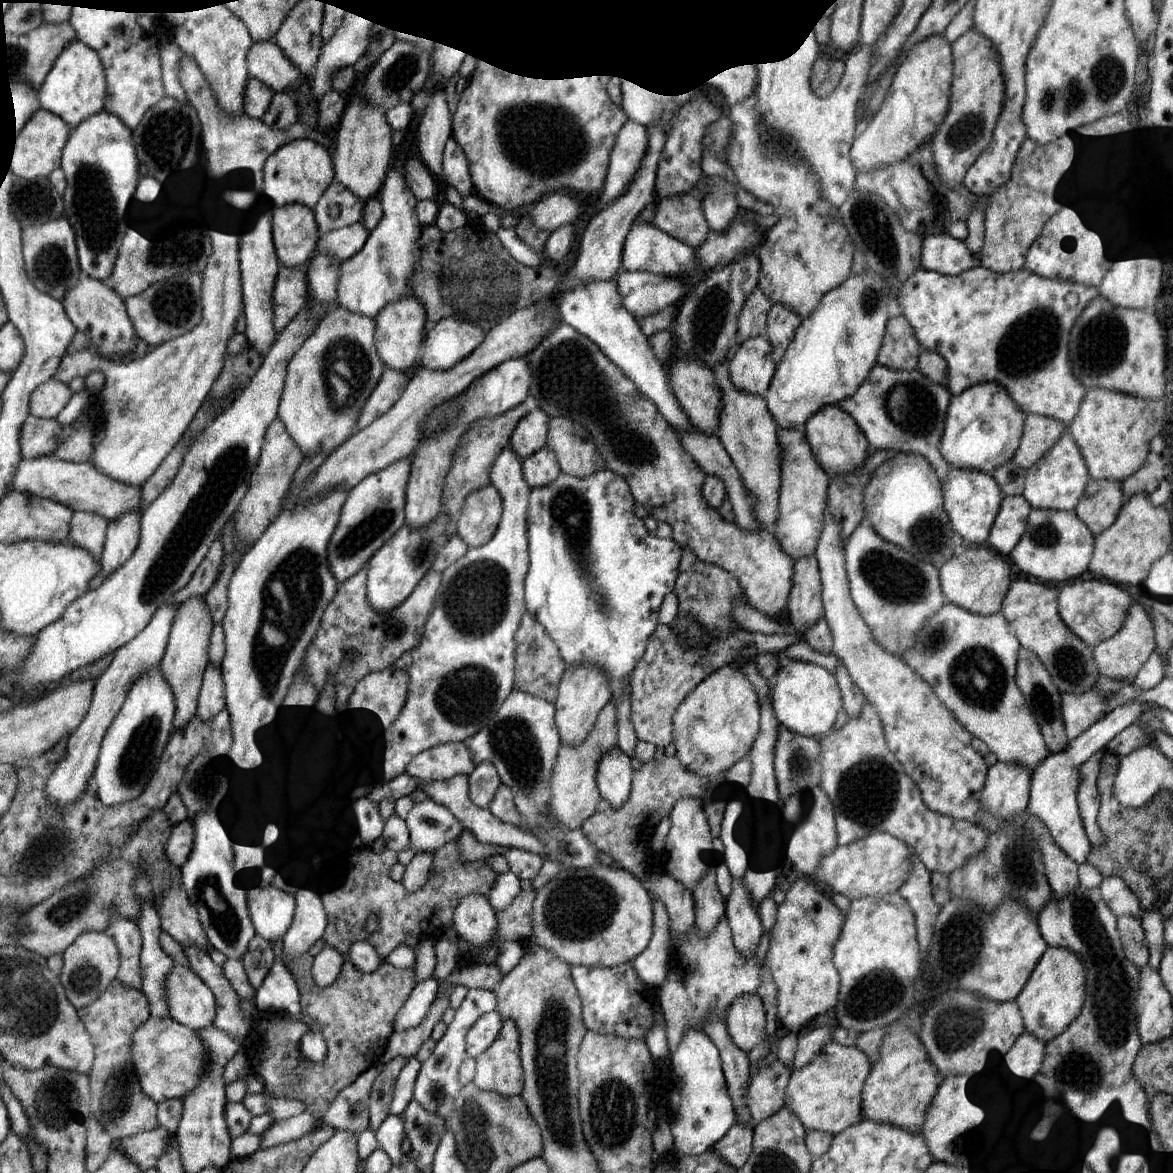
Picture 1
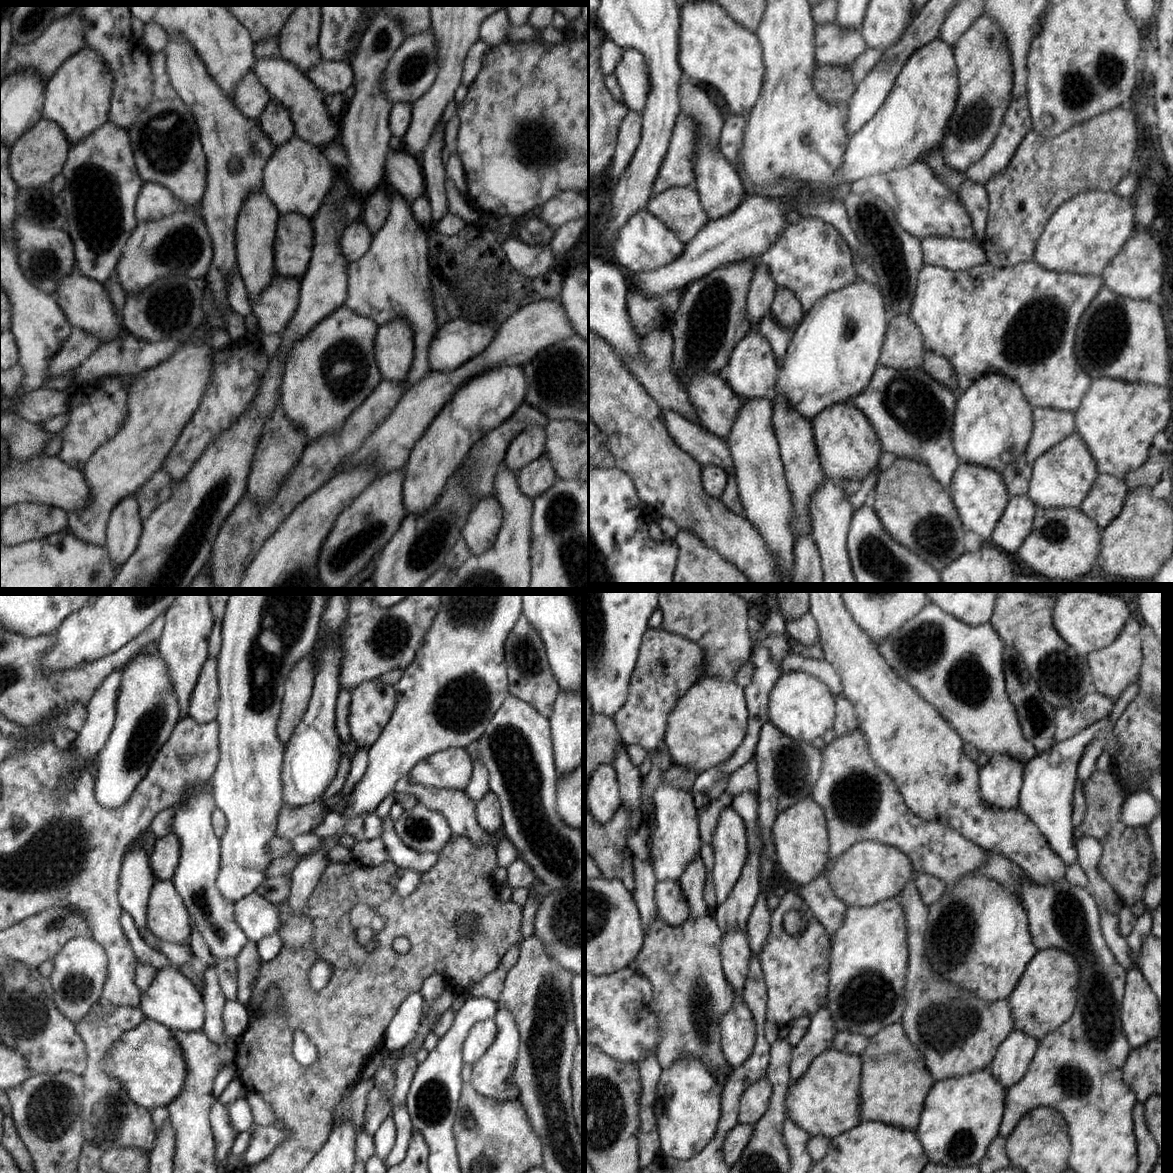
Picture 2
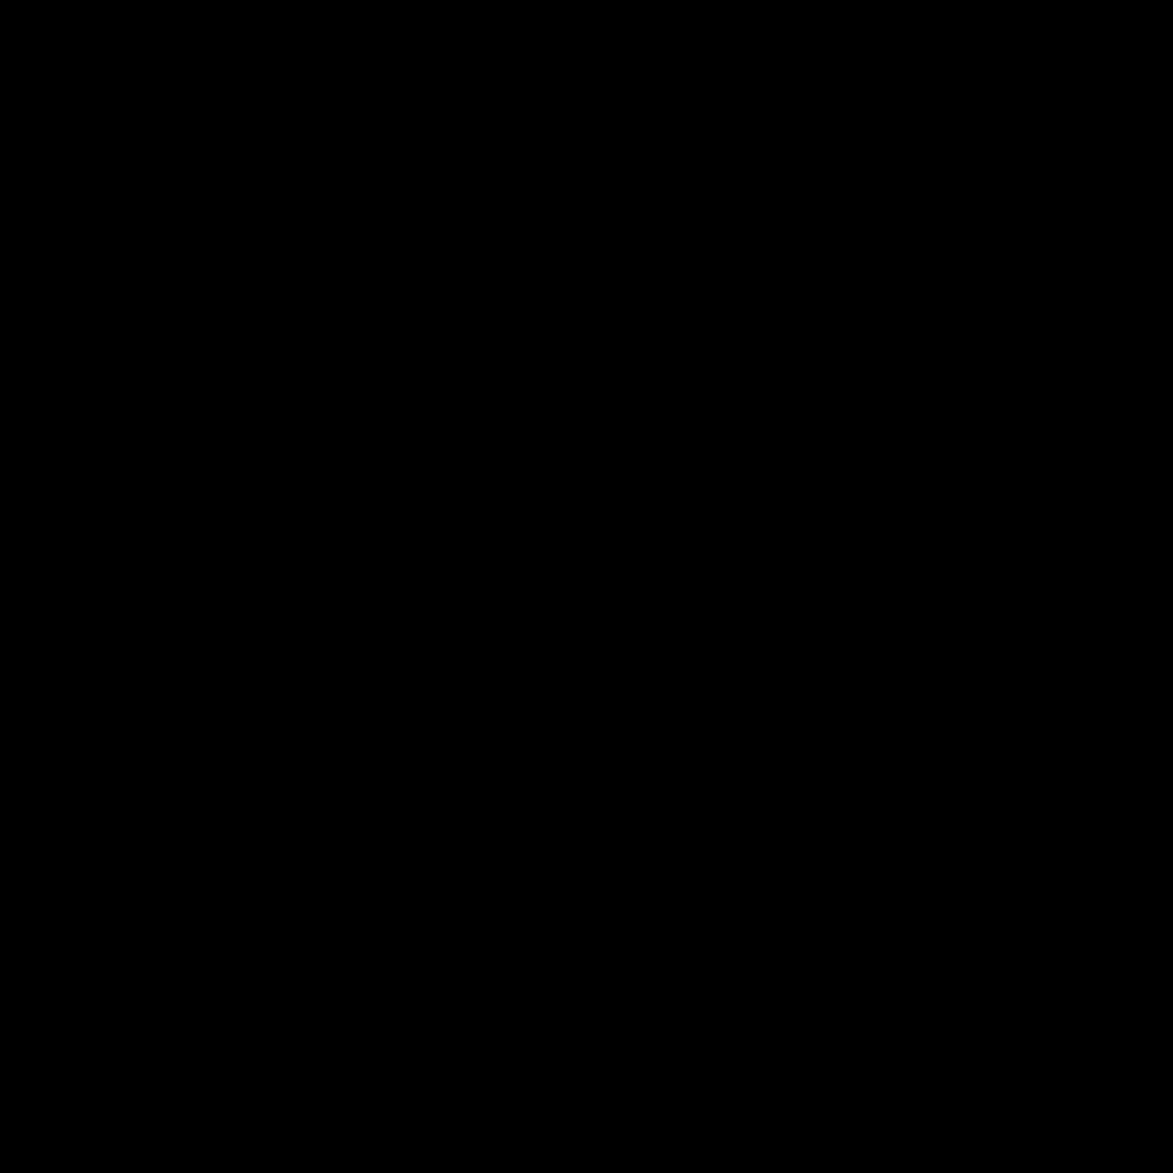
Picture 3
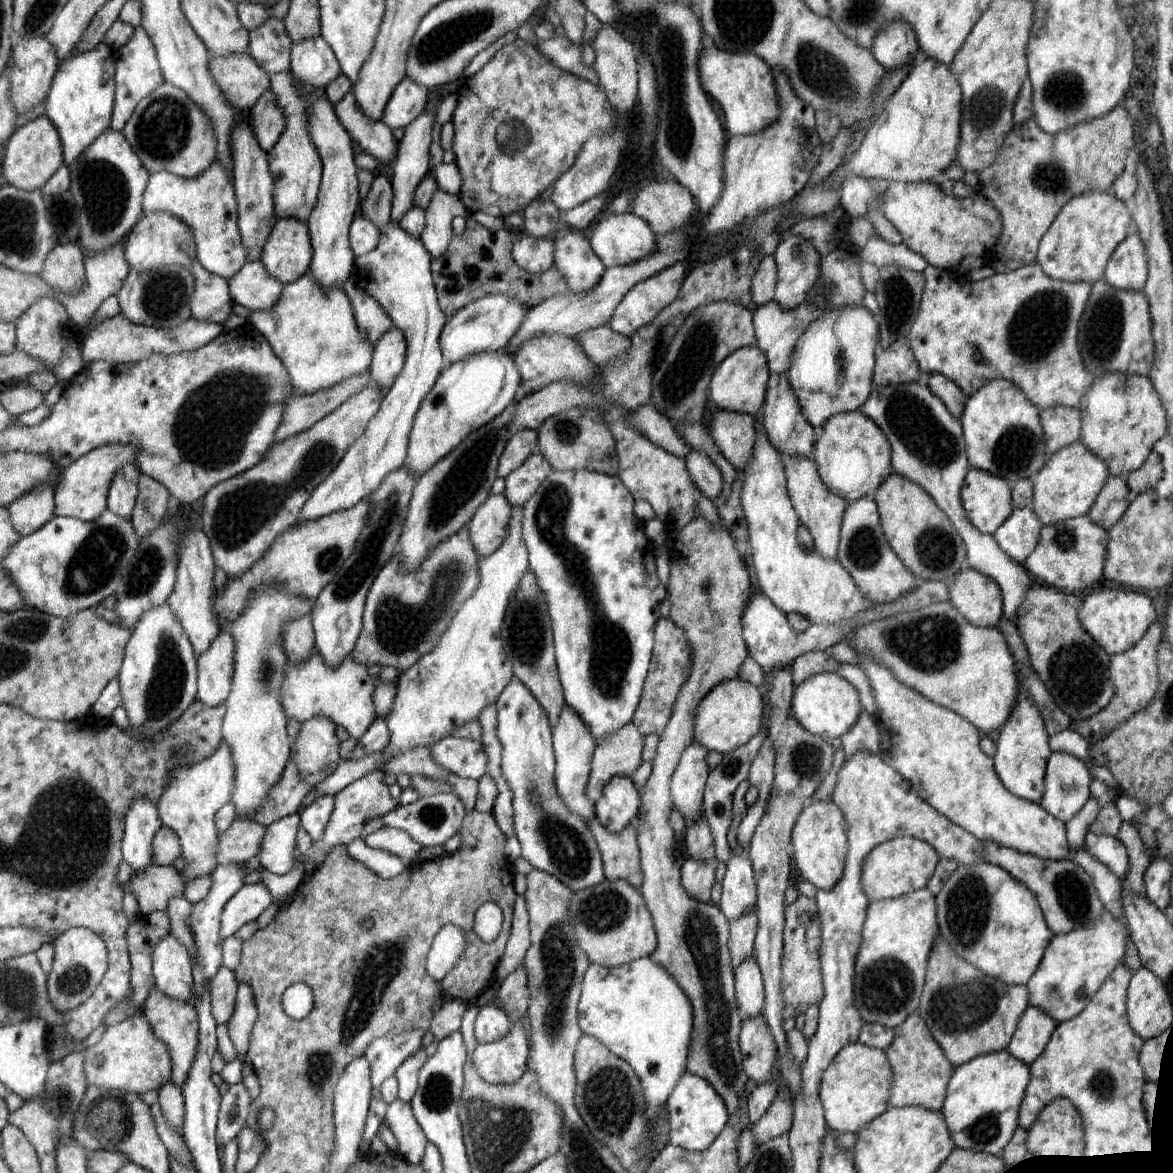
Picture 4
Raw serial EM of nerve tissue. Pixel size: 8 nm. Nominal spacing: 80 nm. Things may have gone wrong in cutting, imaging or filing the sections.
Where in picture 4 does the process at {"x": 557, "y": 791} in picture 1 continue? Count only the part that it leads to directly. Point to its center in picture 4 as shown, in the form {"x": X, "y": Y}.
{"x": 621, "y": 755}

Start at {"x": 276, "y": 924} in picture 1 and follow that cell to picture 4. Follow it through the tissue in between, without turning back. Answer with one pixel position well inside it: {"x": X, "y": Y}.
{"x": 250, "y": 903}

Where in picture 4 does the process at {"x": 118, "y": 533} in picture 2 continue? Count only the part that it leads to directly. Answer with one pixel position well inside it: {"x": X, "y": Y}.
{"x": 122, "y": 500}

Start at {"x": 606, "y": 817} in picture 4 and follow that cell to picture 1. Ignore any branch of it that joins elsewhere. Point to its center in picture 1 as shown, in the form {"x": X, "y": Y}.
{"x": 616, "y": 775}

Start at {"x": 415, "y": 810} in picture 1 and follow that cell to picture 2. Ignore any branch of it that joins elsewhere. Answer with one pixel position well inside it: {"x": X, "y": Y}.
{"x": 424, "y": 830}

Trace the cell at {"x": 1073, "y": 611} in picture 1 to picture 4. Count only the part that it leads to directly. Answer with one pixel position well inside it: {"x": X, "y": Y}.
{"x": 1117, "y": 620}

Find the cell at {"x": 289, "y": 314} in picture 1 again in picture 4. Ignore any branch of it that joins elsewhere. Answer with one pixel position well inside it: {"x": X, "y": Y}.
{"x": 255, "y": 289}

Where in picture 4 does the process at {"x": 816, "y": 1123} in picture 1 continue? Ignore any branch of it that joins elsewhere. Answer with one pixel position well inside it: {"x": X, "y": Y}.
{"x": 855, "y": 1090}

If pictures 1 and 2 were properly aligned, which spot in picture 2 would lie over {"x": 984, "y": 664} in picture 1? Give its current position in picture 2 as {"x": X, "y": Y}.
{"x": 972, "y": 670}

